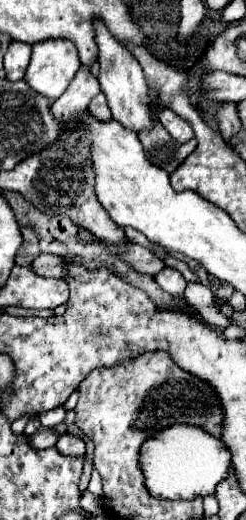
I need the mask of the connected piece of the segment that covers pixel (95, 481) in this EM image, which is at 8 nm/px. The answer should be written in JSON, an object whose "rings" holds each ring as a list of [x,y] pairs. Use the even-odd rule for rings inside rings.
{"rings":[[[95,469],[92,472],[87,490],[93,494],[98,494],[99,496],[103,497],[104,500],[107,501],[107,503],[109,503],[109,499],[105,498],[102,490],[101,476]]]}

